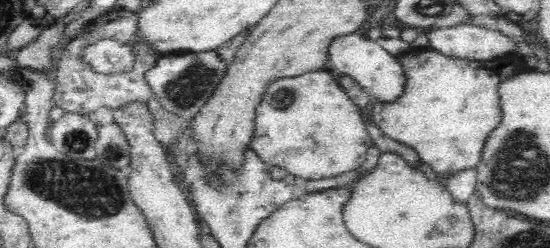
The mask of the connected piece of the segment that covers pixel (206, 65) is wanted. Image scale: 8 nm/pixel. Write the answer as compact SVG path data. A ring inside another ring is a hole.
M216 50L204 51L201 54L169 55L155 60L152 69L146 71L146 81L152 91L158 95L165 111L192 119L202 109L202 104L212 95L215 87L225 76L228 63Z

